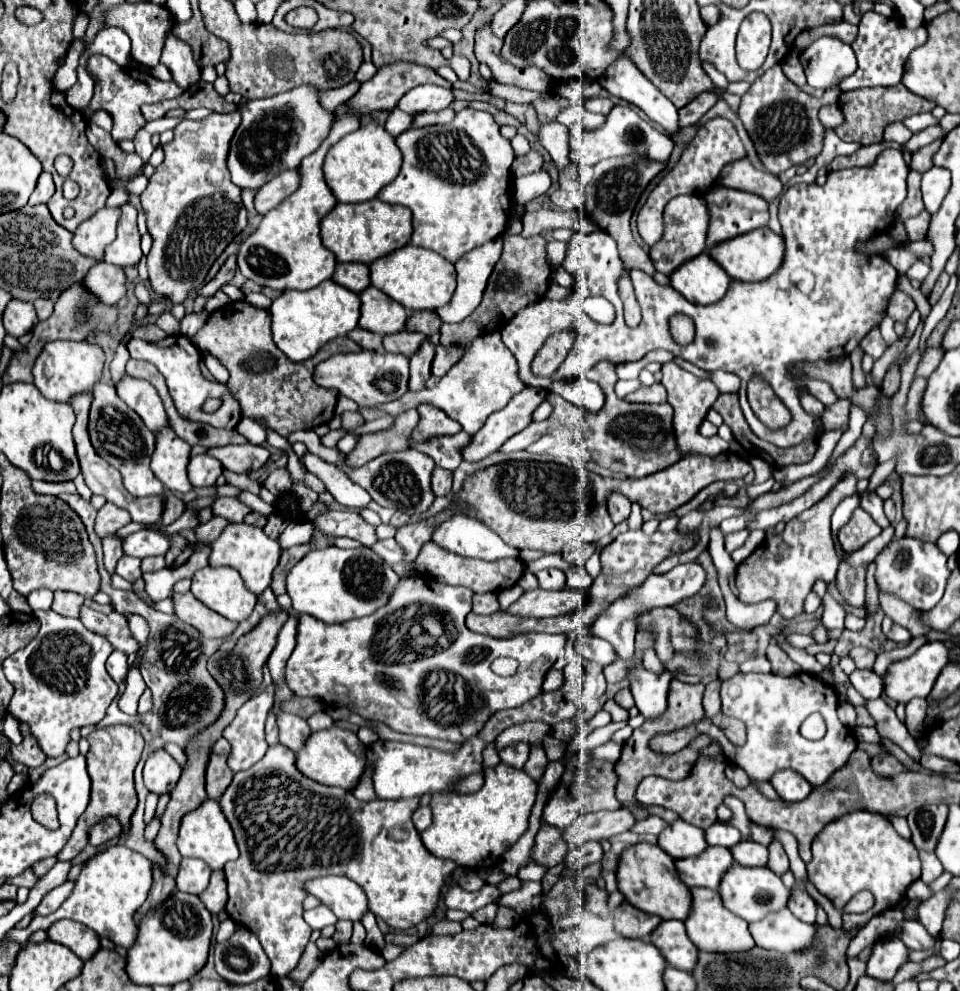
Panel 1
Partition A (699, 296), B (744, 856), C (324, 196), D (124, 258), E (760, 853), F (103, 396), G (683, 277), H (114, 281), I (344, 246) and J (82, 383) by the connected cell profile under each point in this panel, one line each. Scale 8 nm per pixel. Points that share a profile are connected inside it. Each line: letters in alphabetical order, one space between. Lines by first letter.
A G
B E
C
D
F
H
I
J

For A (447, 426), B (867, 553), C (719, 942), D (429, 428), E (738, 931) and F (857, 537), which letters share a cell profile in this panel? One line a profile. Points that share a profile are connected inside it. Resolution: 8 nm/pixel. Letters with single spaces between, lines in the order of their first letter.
A D
B
C E
F

